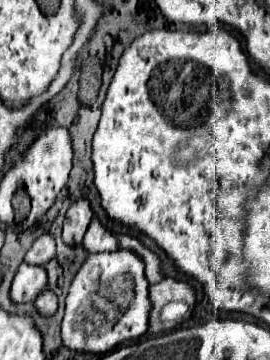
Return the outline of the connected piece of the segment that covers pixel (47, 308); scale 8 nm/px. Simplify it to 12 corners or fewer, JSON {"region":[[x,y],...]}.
{"region":[[50,286],[36,298],[36,308],[52,316],[58,306],[56,294]]}

